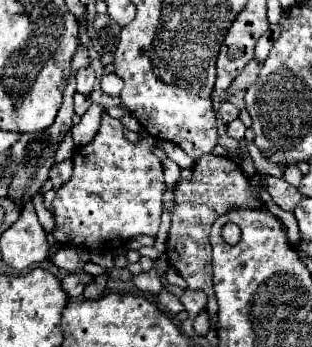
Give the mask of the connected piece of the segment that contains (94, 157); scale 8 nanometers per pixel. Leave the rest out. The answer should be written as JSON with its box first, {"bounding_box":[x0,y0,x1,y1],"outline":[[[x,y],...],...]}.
{"bounding_box":[53,113,165,251],"outline":[[[103,113],[101,129],[89,145],[75,147],[73,151],[73,175],[71,179],[59,189],[59,195],[53,199],[53,217],[55,229],[53,237],[59,245],[69,247],[83,247],[105,251],[113,249],[121,243],[127,243],[131,237],[137,235],[157,235],[161,223],[161,197],[165,193],[163,183],[163,167],[161,161],[151,151],[153,139],[147,135],[141,143],[129,143],[123,135],[123,125],[119,119],[109,117]]]}

